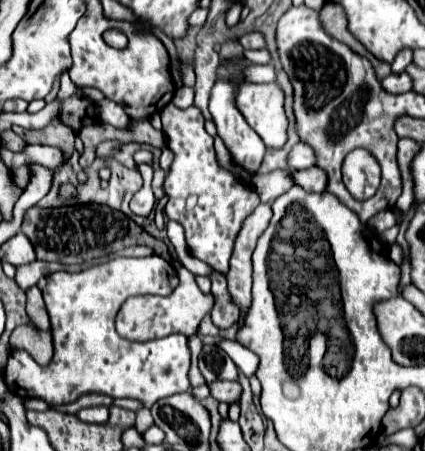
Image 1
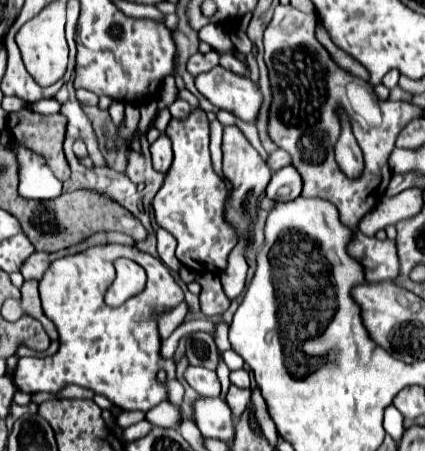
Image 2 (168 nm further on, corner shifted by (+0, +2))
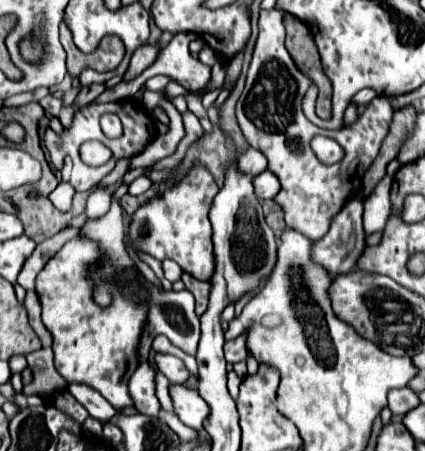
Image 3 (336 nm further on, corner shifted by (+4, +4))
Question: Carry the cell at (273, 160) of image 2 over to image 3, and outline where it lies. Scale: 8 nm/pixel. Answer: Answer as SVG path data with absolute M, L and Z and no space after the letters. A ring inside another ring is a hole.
M246 149L242 155L238 155L236 159L236 167L240 173L246 173L246 175L258 175L262 171L266 171L266 161L264 161L264 155L260 155L260 151L256 149Z

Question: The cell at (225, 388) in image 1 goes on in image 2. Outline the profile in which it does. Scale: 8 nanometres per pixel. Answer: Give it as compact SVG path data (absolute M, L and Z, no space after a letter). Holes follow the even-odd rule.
M190 365L186 369L186 383L202 397L220 397L220 381L214 371Z

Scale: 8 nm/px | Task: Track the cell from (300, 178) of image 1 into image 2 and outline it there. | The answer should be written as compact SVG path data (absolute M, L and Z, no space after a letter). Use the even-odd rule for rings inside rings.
M288 165L276 171L266 187L266 195L272 201L292 201L302 193L302 177L296 167Z

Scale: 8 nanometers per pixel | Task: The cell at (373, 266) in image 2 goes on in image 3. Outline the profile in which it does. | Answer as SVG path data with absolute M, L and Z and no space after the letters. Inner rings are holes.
M350 197L340 213L332 217L328 233L312 243L312 261L322 265L330 275L348 273L356 267L364 251L362 201Z

